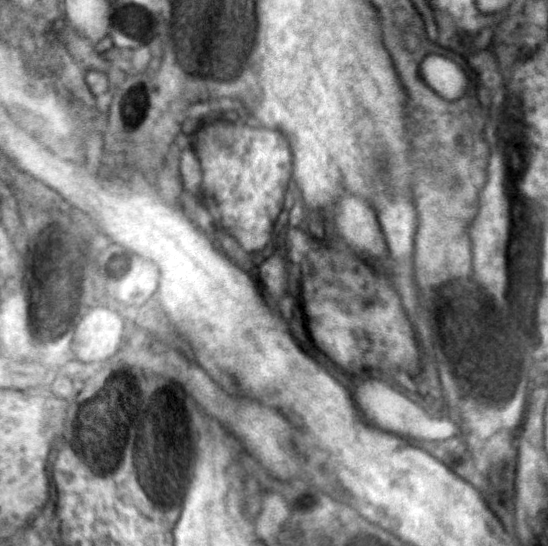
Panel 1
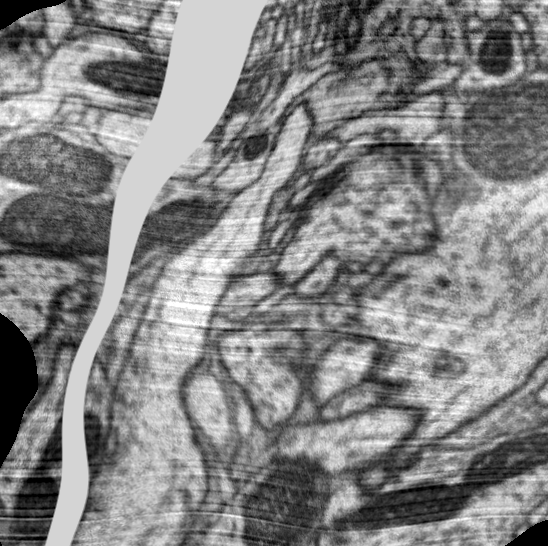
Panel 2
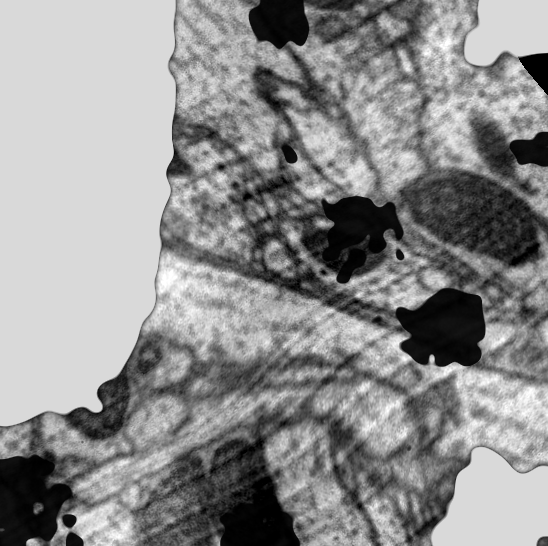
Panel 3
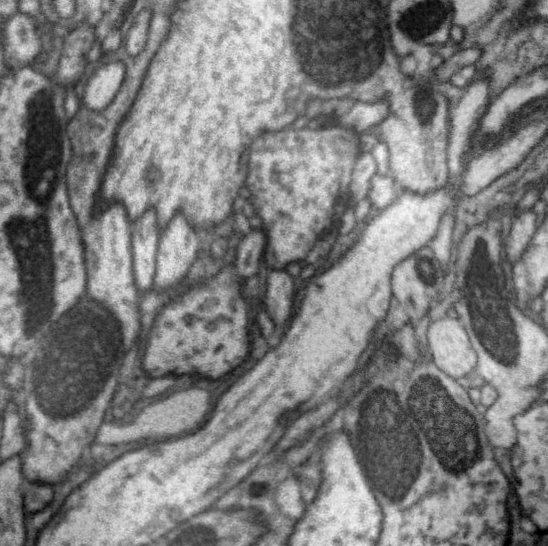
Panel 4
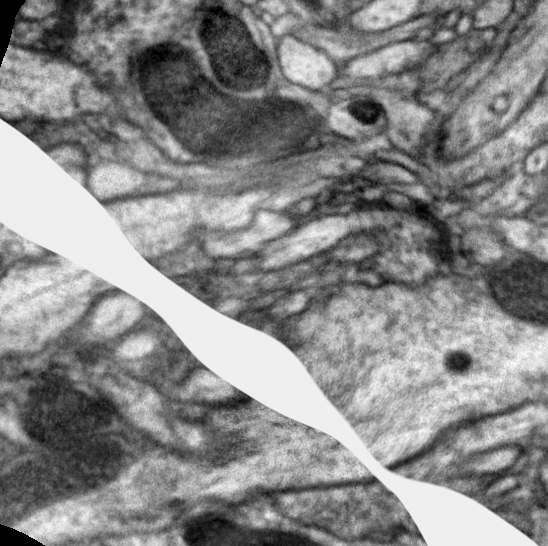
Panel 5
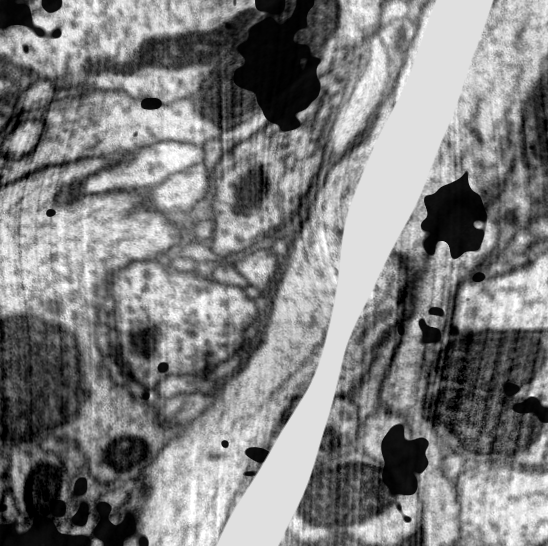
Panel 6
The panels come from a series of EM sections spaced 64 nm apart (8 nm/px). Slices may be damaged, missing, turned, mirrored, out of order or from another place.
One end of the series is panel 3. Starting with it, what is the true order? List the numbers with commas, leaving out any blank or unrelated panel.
3, 6, 1, 4, 2, 5

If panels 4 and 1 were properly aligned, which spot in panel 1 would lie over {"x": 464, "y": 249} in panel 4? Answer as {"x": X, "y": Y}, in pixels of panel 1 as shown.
{"x": 73, "y": 242}

